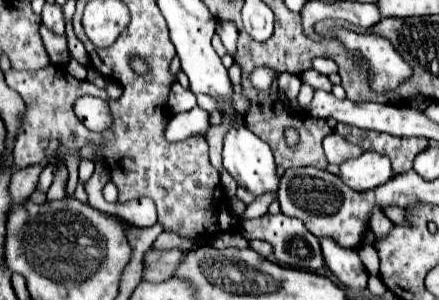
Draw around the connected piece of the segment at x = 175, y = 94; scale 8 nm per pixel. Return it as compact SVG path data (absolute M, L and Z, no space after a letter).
M179 83L173 85L171 93L169 93L169 107L173 113L179 113L179 111L189 111L197 105L195 101L195 95L191 95L187 89L183 89Z

